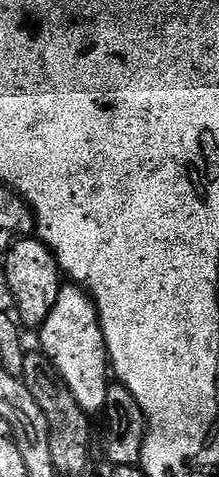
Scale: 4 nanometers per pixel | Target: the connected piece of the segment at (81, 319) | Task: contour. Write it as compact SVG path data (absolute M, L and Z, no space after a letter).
M72 282L61 287L59 298L55 298L55 307L51 309L51 314L47 314L47 322L39 329L39 336L40 351L52 362L55 370L59 370L63 382L67 382L67 390L71 390L82 411L86 414L104 413L111 383L111 365L97 308L89 293Z

